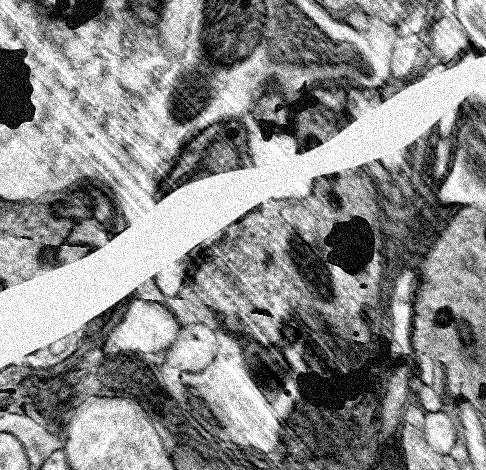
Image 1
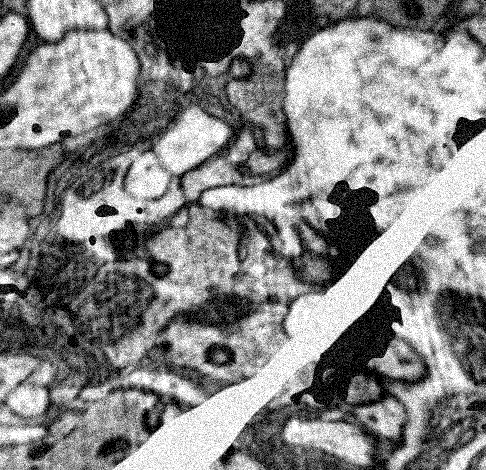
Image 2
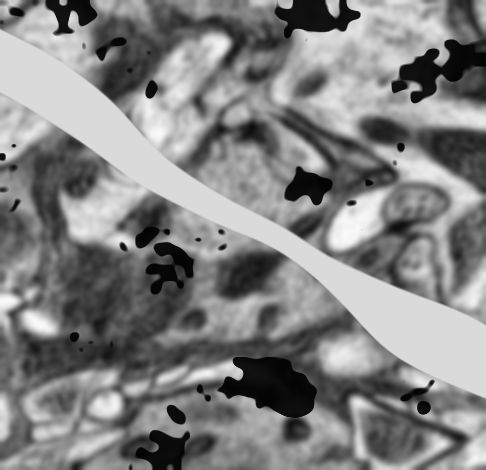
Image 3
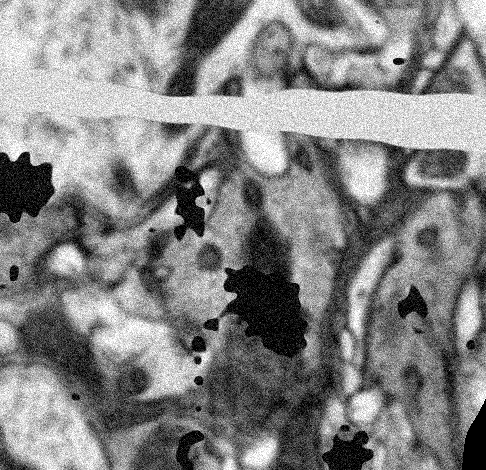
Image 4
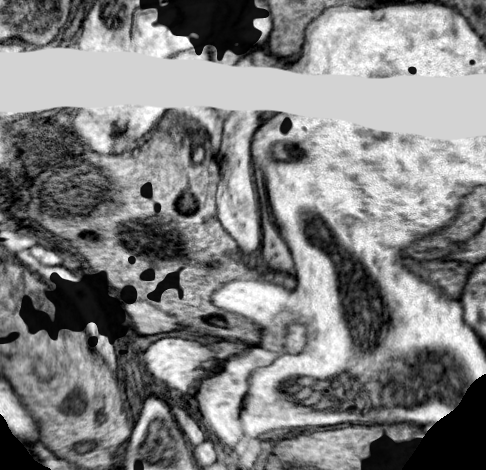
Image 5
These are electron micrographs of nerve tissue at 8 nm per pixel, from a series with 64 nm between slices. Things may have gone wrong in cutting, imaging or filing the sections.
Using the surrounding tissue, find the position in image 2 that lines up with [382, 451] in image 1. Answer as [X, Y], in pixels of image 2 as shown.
[22, 329]

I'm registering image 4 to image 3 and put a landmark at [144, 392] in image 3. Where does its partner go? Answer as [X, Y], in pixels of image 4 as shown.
[357, 373]

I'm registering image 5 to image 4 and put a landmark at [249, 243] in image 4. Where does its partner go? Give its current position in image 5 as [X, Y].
[176, 242]

